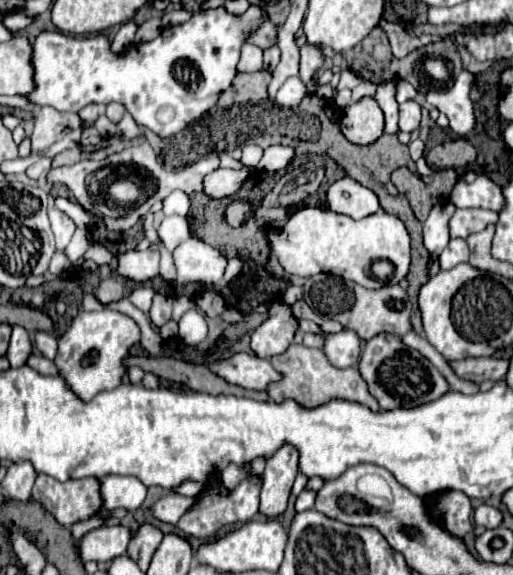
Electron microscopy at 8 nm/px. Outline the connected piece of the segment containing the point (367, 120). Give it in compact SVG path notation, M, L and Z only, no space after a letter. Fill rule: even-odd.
M365 96L343 108L339 128L353 144L373 144L383 136L383 110L375 98Z

